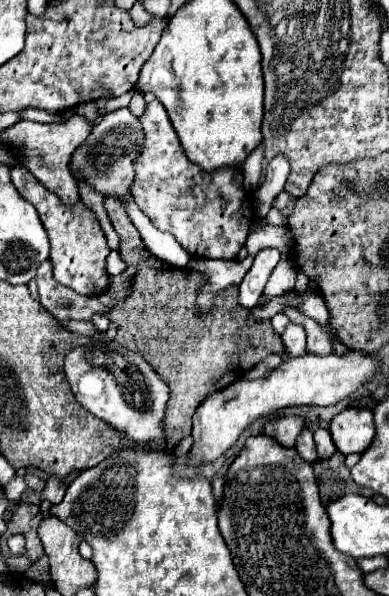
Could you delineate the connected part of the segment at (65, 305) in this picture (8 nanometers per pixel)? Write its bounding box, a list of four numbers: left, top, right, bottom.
[36,260,132,324]

